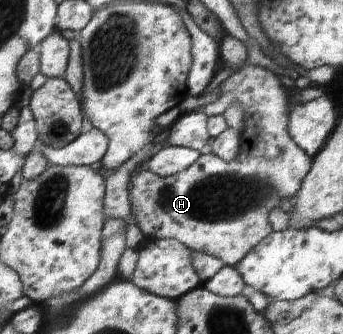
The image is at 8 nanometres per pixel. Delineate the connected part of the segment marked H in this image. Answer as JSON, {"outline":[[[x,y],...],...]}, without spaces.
{"outline":[[[226,34],[220,42],[220,59],[225,66],[231,67],[233,73],[221,83],[219,97],[205,105],[201,112],[207,117],[223,114],[231,103],[239,103],[243,107],[243,133],[241,134],[241,151],[231,162],[223,161],[213,153],[200,157],[183,172],[167,178],[159,178],[148,170],[147,166],[138,169],[128,190],[128,199],[132,215],[144,237],[153,239],[173,239],[189,247],[193,252],[205,253],[217,257],[224,265],[236,265],[257,243],[269,233],[274,232],[267,215],[273,209],[280,208],[281,199],[293,201],[295,193],[311,169],[314,157],[310,157],[301,149],[293,137],[289,135],[289,100],[290,95],[281,87],[279,77],[273,72],[255,65],[245,63],[246,46]]]}

